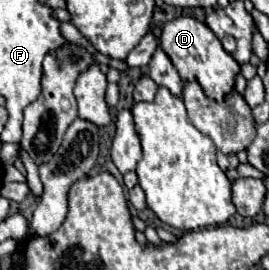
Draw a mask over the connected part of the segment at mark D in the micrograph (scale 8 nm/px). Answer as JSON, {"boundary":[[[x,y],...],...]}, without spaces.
{"boundary":[[[180,16],[162,26],[160,46],[172,60],[174,68],[178,70],[182,80],[198,80],[198,84],[204,88],[204,92],[220,100],[234,88],[234,74],[240,70],[240,64],[222,48],[220,40],[214,36],[214,32],[200,20],[190,16]]]}

